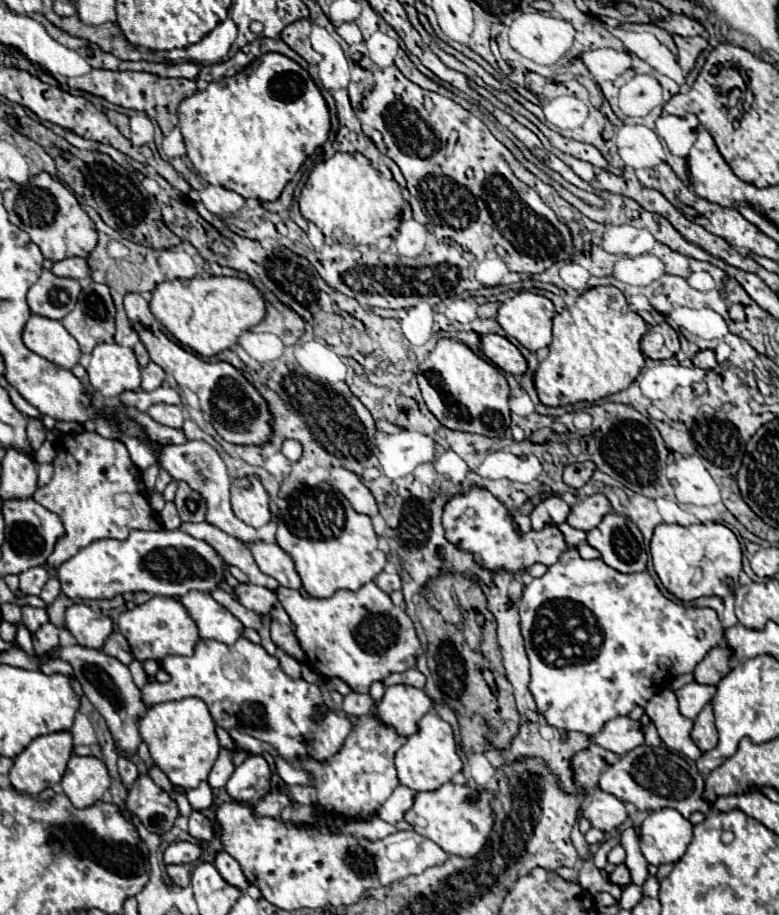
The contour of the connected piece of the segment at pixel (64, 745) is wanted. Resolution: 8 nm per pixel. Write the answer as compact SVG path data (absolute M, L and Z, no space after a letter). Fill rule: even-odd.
M58 731L58 733L48 733L42 737L36 737L16 759L14 759L14 767L10 769L10 781L12 787L16 787L22 793L28 795L38 795L40 791L54 787L62 781L68 761L72 757L74 751L74 741L72 741L72 733L70 731Z

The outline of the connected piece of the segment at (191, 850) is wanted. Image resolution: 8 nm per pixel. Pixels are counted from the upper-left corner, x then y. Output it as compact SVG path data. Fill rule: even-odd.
M174 841L168 845L168 849L164 851L164 863L184 863L184 865L192 865L200 859L200 845L198 843L188 843L188 841Z

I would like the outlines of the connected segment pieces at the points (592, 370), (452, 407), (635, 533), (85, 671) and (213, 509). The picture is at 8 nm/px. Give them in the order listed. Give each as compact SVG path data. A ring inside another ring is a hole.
M612 285L592 287L574 305L554 317L554 339L548 357L534 373L534 387L548 407L576 401L598 401L630 387L644 367L640 339L646 333L644 319L628 307L626 297Z
M440 339L418 369L418 385L428 409L448 429L504 437L510 427L510 387L500 369L456 339Z
M616 511L604 515L600 525L588 531L588 545L598 549L602 561L620 573L646 571L644 537L628 515Z
M82 645L74 647L58 647L52 651L60 659L68 661L74 667L74 677L80 681L84 695L90 699L90 703L100 711L100 715L106 719L108 729L118 743L122 751L134 753L142 741L140 729L138 729L138 719L146 715L146 705L140 699L140 689L134 685L132 675L124 663L120 663L116 657L110 657L102 651L88 649Z
M186 441L182 445L164 445L164 447L158 445L158 447L162 449L158 465L164 467L176 481L186 481L206 501L206 507L208 507L206 521L210 525L214 525L220 531L236 537L244 545L250 545L250 543L260 539L254 527L242 523L232 513L232 509L230 509L230 477L228 477L228 471L226 471L222 457L218 455L218 451L212 445L208 445L206 441Z

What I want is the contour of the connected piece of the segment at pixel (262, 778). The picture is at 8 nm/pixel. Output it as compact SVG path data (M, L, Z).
M250 755L226 783L226 791L234 801L256 803L270 791L270 769L264 757Z

